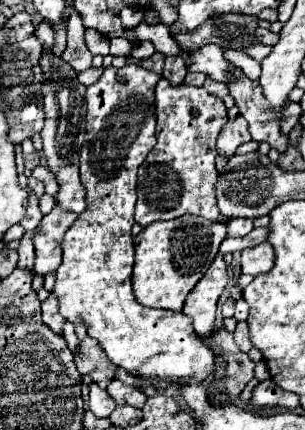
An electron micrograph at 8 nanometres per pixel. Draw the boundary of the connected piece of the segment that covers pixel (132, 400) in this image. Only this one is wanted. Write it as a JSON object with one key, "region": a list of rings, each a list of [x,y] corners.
{"region":[[[112,380],[106,390],[108,390],[108,394],[114,398],[114,402],[118,406],[130,404],[134,408],[142,408],[144,402],[146,402],[146,394],[144,392],[140,392],[134,386],[124,386],[120,380]]]}

